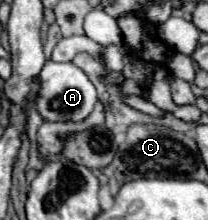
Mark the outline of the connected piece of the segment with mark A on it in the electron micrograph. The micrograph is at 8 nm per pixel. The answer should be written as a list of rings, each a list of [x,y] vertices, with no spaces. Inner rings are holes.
[[[49,60],[43,70],[37,74],[39,82],[39,96],[35,100],[35,110],[41,114],[43,122],[67,122],[67,120],[85,120],[95,104],[97,104],[97,92],[89,78],[73,64],[57,64]]]

